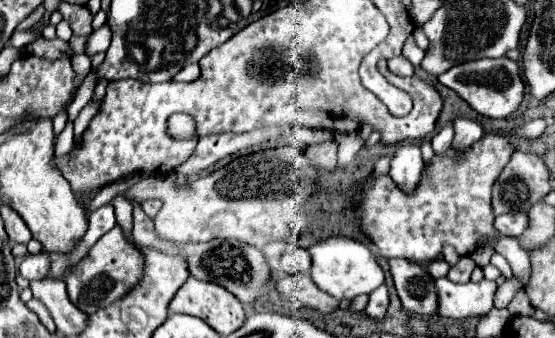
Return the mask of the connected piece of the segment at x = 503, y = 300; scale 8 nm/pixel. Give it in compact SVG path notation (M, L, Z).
M513 276L513 278L505 280L505 282L497 288L495 308L507 308L507 306L509 306L509 302L513 300L513 296L515 296L517 292L521 292L521 290L523 290L523 282L521 282L517 276Z

